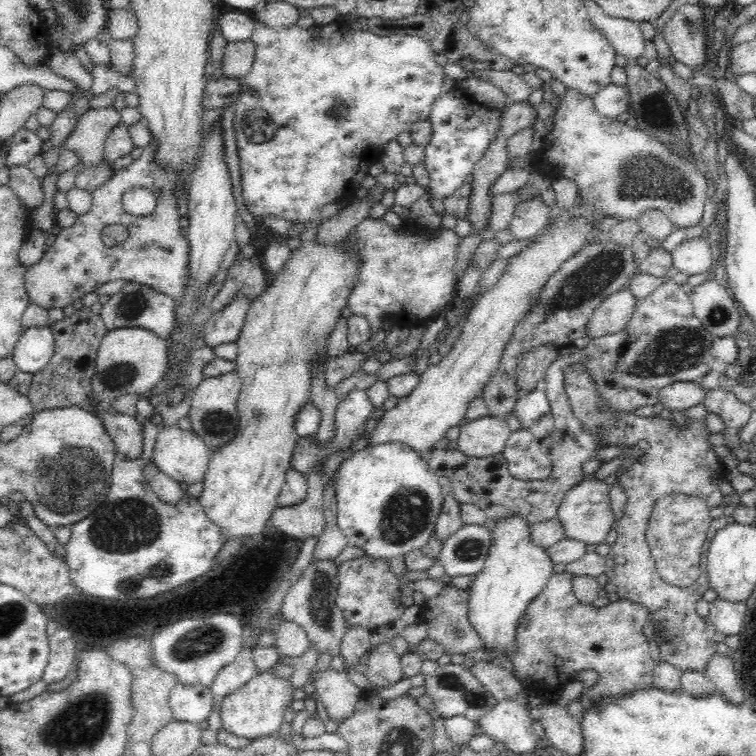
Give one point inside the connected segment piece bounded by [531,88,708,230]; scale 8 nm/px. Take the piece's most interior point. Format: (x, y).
(620, 171)

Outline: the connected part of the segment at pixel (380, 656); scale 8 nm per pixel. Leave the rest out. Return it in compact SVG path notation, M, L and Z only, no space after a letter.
M383 643L374 647L366 663L367 671L365 675L368 677L372 686L390 686L390 684L394 684L394 682L398 682L398 680L405 677L400 662L400 656L394 652L390 643Z

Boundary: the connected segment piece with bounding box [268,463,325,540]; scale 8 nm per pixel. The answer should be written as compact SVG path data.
M324 463L320 471L315 471L306 479L308 486L307 498L301 504L276 508L269 517L272 527L288 536L305 540L309 536L318 536L323 531L325 516L324 504Z

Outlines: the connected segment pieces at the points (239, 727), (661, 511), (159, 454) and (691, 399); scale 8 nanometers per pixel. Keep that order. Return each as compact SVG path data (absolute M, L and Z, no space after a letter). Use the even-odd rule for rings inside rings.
M272 671L259 672L244 686L220 700L222 727L233 735L250 740L276 734L282 726L284 710L291 707L294 689L289 678L276 676Z
M670 493L654 503L645 537L651 549L651 559L662 580L678 587L689 587L696 582L701 573L699 563L702 544L706 540L711 520L706 501L695 496Z
M164 427L158 432L152 461L164 475L190 485L203 481L210 454L210 448L194 432Z
M676 381L660 388L658 400L668 411L686 411L703 402L705 391L700 384L690 381Z

